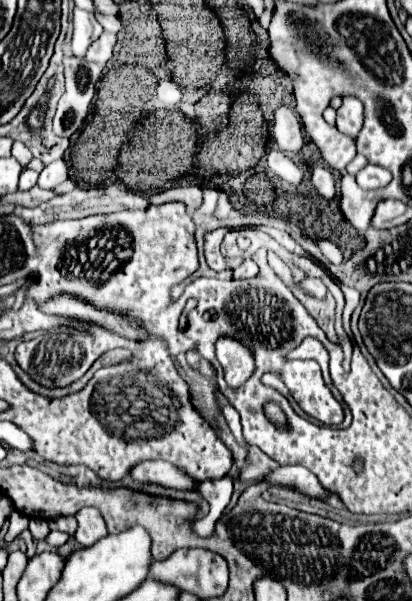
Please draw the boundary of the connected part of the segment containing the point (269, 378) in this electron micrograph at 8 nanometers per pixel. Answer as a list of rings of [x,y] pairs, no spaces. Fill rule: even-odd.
[[[266,373],[261,378],[261,382],[264,382],[265,385],[273,387],[275,390],[280,392],[285,398],[289,400],[292,407],[294,408],[294,411],[303,418],[308,418],[307,414],[305,414],[302,409],[298,406],[298,404],[295,402],[295,400],[291,397],[289,394],[289,390],[284,385],[281,378],[273,373]]]

